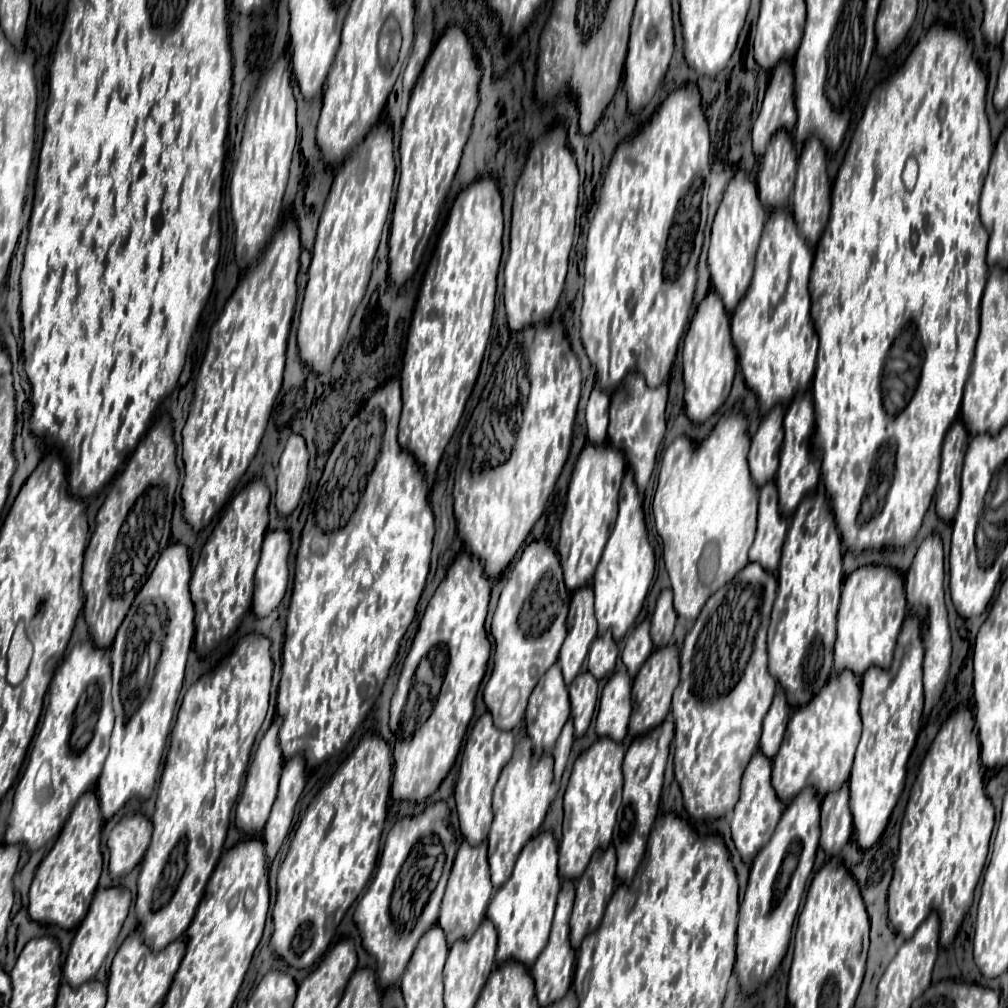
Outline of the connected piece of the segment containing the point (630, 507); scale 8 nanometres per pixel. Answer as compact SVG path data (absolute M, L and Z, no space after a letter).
M631 470L625 472L619 500L621 500L619 502L619 516L617 516L615 528L609 536L609 542L605 546L603 558L597 566L595 578L593 578L595 616L599 622L599 634L605 634L607 630L611 630L611 634L617 642L635 624L635 620L643 608L643 602L647 598L653 574L655 574L655 552L647 540L641 498L637 492L637 484L633 482Z

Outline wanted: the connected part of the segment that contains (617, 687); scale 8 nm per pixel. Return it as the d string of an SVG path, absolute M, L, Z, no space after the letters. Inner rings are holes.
M615 672L603 688L595 730L613 742L623 742L631 714L631 678L627 672Z

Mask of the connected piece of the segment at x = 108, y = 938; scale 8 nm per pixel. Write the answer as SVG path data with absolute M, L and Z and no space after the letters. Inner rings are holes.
M107 888L107 890L97 890L91 908L85 916L85 920L79 924L75 938L71 942L71 950L67 954L65 966L63 966L63 978L69 982L69 986L77 988L83 982L89 982L95 978L97 970L101 968L101 964L105 962L109 950L113 948L121 926L127 918L127 910L129 910L129 902L131 902L131 894L125 888Z

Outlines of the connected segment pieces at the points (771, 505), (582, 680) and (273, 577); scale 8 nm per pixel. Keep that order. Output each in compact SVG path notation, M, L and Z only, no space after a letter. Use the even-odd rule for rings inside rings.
M769 482L759 490L757 536L751 546L749 560L759 562L767 572L777 572L787 526L789 520L781 516L777 506L777 488L773 482Z
M583 672L575 678L575 682L569 686L569 698L571 698L571 718L575 724L575 736L581 738L593 718L595 706L597 706L597 680L593 674Z
M267 532L263 540L263 552L255 574L253 614L257 618L269 616L281 604L289 582L289 558L291 542L287 532Z

